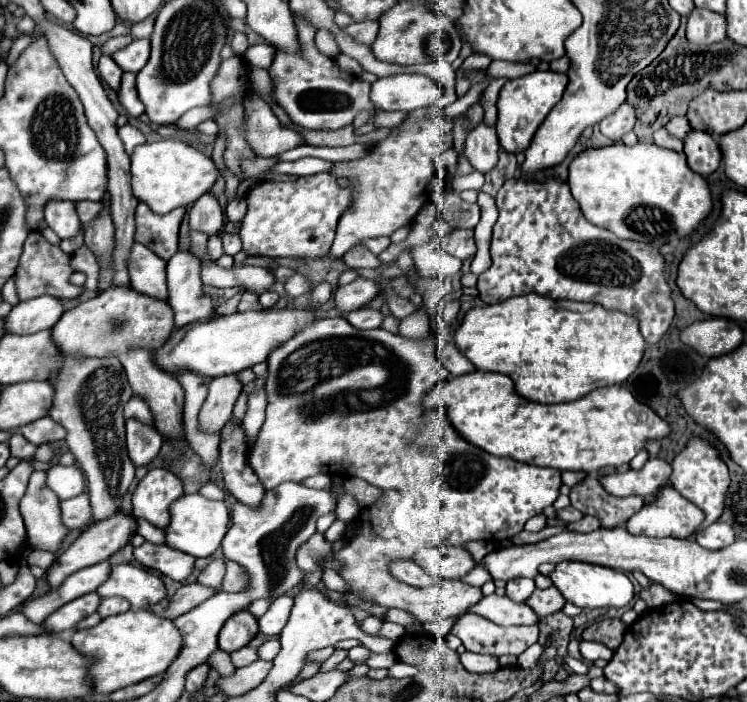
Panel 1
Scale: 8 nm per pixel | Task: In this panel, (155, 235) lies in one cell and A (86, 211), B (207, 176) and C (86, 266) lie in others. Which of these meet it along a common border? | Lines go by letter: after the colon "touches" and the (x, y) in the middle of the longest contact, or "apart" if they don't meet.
A: apart
B: touches (164, 213)
C: apart

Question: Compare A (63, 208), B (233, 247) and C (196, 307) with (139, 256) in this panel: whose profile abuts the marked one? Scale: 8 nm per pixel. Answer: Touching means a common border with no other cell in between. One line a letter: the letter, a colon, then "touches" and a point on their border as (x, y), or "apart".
A: apart
B: apart
C: touches (166, 281)

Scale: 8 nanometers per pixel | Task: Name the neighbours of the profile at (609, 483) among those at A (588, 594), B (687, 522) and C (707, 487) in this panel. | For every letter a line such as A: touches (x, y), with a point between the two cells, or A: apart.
A: apart
B: touches (660, 489)
C: touches (671, 474)

